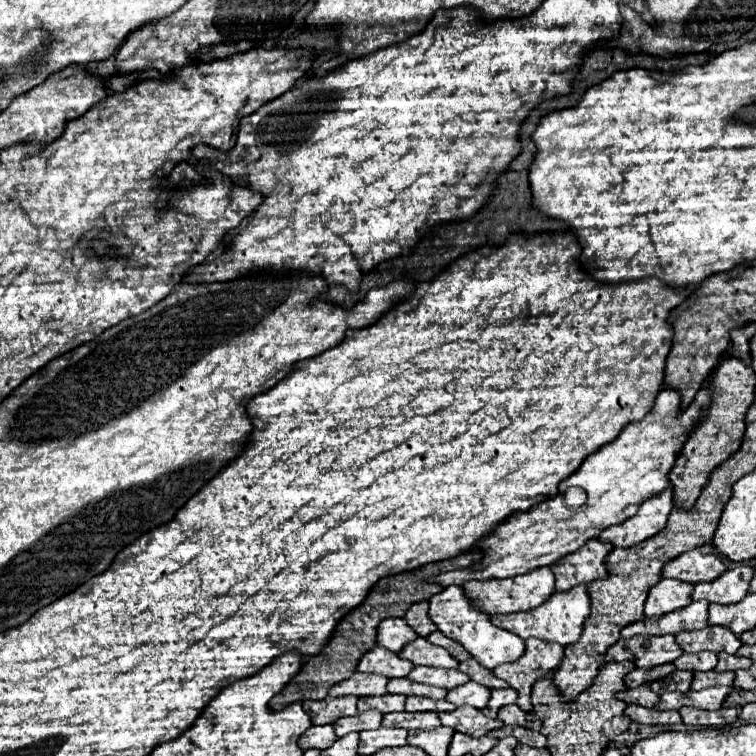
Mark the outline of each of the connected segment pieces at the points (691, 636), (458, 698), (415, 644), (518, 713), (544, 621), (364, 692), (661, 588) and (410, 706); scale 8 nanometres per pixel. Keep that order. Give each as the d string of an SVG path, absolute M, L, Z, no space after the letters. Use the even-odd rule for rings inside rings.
M705 626L703 630L695 630L695 632L679 632L677 642L687 654L699 650L735 654L743 644L741 640L737 640L735 634L731 634L729 628L723 626Z
M467 682L459 688L453 688L449 690L447 694L447 700L457 704L457 706L463 706L463 704L469 704L469 706L475 706L479 710L483 710L489 702L489 688L483 688L481 684L475 684L475 682Z
M415 638L411 644L407 644L401 652L401 658L407 658L413 664L423 666L437 666L437 668L457 668L459 662L445 650L435 644L431 644L427 638Z
M511 704L511 706L501 708L497 718L499 718L501 722L505 722L505 724L519 724L519 726L531 728L531 730L539 730L539 728L541 728L539 720L527 720L527 718L525 718L525 712L523 712L517 704Z
M579 584L567 592L555 592L547 602L543 602L541 606L527 610L527 612L517 612L517 614L495 614L491 616L491 622L499 628L505 628L513 634L517 634L519 638L527 640L527 638L539 638L545 642L559 642L563 646L577 642L581 632L583 632L583 622L587 620L591 612L591 600L587 596L587 586Z
M355 672L351 678L341 680L329 690L329 696L383 696L387 692L389 678L375 676L369 672Z
M663 578L659 584L655 584L649 590L647 602L645 602L645 616L661 616L679 608L685 608L691 602L691 592L695 584L687 584L681 580Z
M409 696L405 710L407 712L453 712L457 706L451 706L447 700L431 700L423 696Z

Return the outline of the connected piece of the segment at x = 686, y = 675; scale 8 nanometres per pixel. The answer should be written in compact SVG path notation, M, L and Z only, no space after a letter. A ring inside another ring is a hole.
M675 670L670 677L674 685L672 687L675 690L681 690L681 692L687 692L689 686L691 686L691 680L693 680L693 672L689 670Z

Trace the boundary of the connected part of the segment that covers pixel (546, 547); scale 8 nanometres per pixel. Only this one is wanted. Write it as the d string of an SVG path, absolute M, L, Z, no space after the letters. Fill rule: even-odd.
M705 386L701 392L697 392L693 404L685 412L679 412L679 394L667 388L661 390L649 414L643 420L631 422L627 428L623 428L615 442L605 444L595 454L585 458L579 470L559 484L559 494L555 498L533 506L529 512L515 512L511 518L499 524L491 536L481 540L477 548L481 548L485 556L475 568L443 572L439 574L437 582L443 586L461 586L467 580L511 578L539 566L551 566L559 558L575 552L589 538L597 538L601 530L625 522L637 512L645 498L667 488L667 474L675 462L675 454L681 450L695 420L703 416L707 404L709 392L705 392ZM571 486L579 486L587 494L587 502L575 510L563 500L563 494Z

